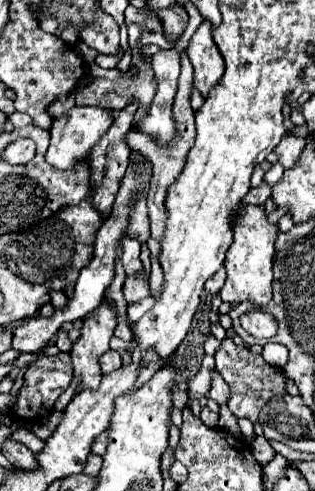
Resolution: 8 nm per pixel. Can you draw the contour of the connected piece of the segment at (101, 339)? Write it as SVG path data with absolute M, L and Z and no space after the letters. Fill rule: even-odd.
M100 303L84 321L82 337L72 345L72 365L74 365L74 379L80 379L78 389L96 389L102 381L100 371L100 355L110 349L112 331L116 327L116 313L106 305Z

